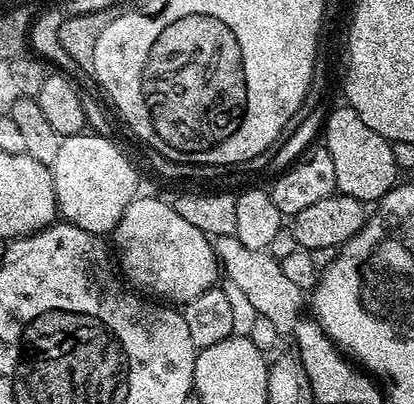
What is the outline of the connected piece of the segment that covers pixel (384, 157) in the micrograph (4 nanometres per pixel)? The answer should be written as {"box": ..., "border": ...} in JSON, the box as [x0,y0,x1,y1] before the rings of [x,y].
{"box":[322,108,398,202],"border":[[[336,108],[324,120],[322,146],[330,150],[334,161],[336,192],[341,196],[358,198],[365,202],[378,202],[398,183],[398,169],[394,162],[393,141],[382,138],[378,130],[370,130],[353,108]]]}

